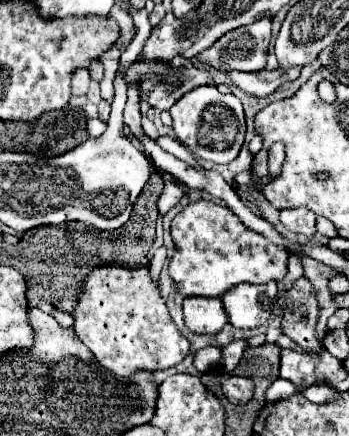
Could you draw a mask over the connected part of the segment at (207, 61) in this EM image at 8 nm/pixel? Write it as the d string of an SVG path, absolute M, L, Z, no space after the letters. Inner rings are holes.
M264 17L260 21L254 21L252 25L228 31L210 49L202 51L198 59L204 65L220 71L228 69L246 73L262 71L266 69L270 31L272 31L272 19Z

